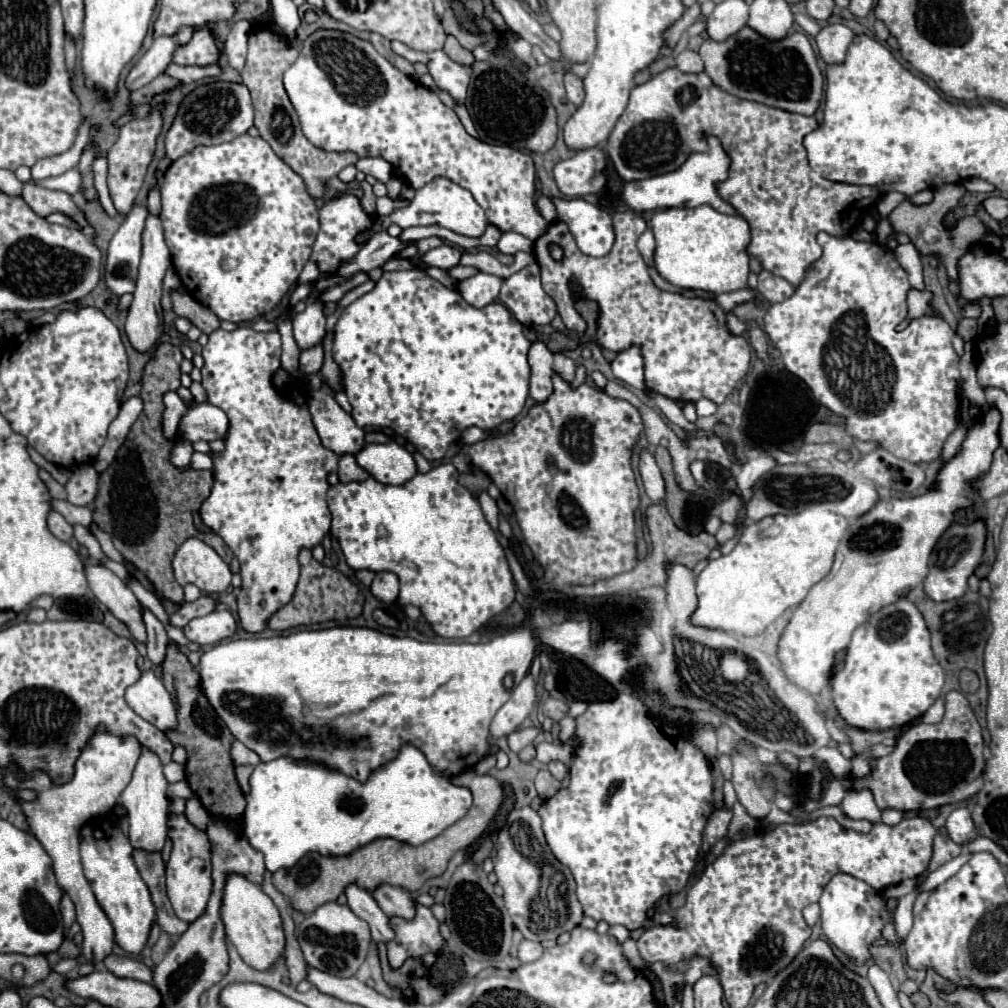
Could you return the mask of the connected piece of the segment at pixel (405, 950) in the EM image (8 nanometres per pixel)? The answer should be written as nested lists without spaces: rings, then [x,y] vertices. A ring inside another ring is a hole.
[[[414,902],[414,910],[416,910],[416,914],[410,920],[400,918],[400,916],[392,916],[390,918],[390,926],[396,932],[396,936],[390,942],[386,942],[388,962],[390,962],[392,968],[400,968],[408,958],[418,958],[418,956],[424,956],[428,952],[440,954],[446,948],[446,940],[440,934],[440,922],[432,914],[432,910],[428,906],[418,904],[418,902]]]

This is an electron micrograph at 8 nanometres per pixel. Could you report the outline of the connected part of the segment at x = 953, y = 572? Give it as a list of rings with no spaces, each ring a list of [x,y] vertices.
[[[974,522],[968,526],[952,524],[942,538],[938,540],[932,558],[930,558],[930,574],[924,580],[924,592],[934,602],[954,600],[960,598],[968,588],[968,576],[976,570],[980,564],[982,552],[984,552],[984,540],[986,540],[986,526],[984,522]]]

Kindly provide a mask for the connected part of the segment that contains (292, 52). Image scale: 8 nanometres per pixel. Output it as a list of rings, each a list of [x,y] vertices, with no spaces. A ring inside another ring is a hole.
[[[254,30],[248,38],[248,60],[242,70],[242,84],[248,86],[252,94],[252,104],[256,112],[254,126],[258,128],[260,138],[264,138],[272,146],[272,150],[304,180],[308,194],[318,200],[324,196],[326,180],[330,180],[344,168],[344,152],[320,150],[302,134],[298,116],[282,86],[282,74],[296,58],[298,48],[292,48],[284,36],[272,30]]]

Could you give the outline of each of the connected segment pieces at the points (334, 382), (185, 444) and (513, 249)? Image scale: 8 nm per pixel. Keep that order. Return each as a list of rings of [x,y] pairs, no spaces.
[[[332,332],[326,334],[326,338],[324,338],[324,342],[322,342],[322,348],[324,348],[322,374],[324,374],[324,378],[326,378],[326,382],[328,382],[328,386],[330,386],[332,390],[342,390],[342,374],[340,374],[338,364],[336,364],[334,358],[332,358],[332,352],[330,352],[330,348],[332,348]]]
[[[182,438],[182,442],[178,442],[178,446],[174,446],[170,460],[174,462],[174,466],[188,466],[190,458],[192,458],[192,452],[194,452],[192,444]]]
[[[504,232],[498,246],[496,246],[502,254],[516,254],[520,250],[524,252],[532,252],[530,250],[530,238],[518,234],[518,232]]]

